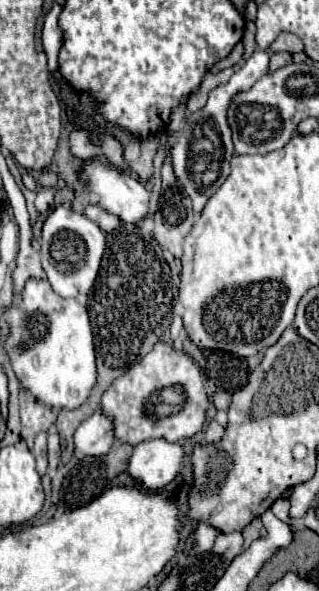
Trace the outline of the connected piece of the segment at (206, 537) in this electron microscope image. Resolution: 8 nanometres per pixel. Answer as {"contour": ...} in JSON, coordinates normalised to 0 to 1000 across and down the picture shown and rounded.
{"contour":[[[630,882],[630,885],[618,888],[618,895],[611,895],[611,905],[605,905],[605,919],[611,919],[611,922],[605,922],[605,929],[586,936],[586,942],[611,942],[611,939],[630,939],[630,936],[655,932],[655,929],[668,926],[668,919],[674,919],[674,912],[680,912],[687,902],[693,902],[687,895],[674,895],[668,888]]]}

